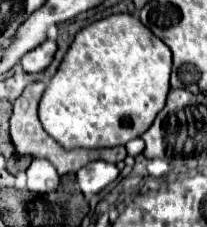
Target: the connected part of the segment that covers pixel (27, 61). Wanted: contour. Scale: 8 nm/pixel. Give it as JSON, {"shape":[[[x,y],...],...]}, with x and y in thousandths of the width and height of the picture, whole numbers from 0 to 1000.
{"shape":[[[222,176],[213,194],[174,203],[155,229],[135,229],[135,238],[97,264],[116,317],[203,317],[213,300],[232,300],[232,282],[251,273],[271,220],[280,220],[271,176]]]}

